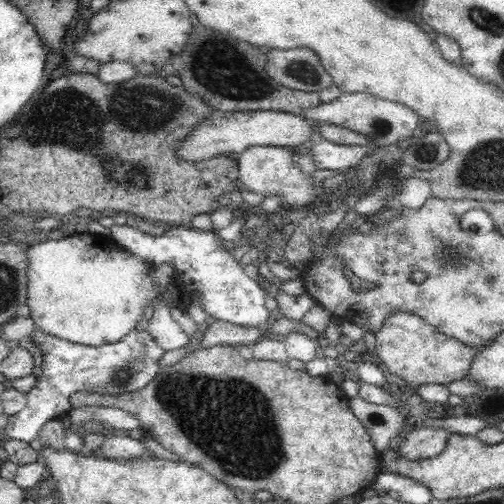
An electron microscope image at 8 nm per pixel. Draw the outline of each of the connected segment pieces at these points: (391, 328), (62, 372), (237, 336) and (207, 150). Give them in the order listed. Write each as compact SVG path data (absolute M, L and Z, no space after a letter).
M394 311L384 320L378 332L375 332L373 351L386 365L389 372L396 374L406 385L418 388L421 384L446 384L466 377L472 359L477 353L476 347L468 345L442 334L430 327L416 314Z
M133 329L122 340L97 347L84 346L32 330L30 338L44 352L44 370L37 383L27 392L27 405L14 416L9 416L3 436L7 440L29 443L38 438L42 426L54 418L62 418L72 409L68 399L78 391L106 395L134 394L144 388L163 367L158 365L166 350L162 350L150 333Z
M216 320L206 328L204 337L200 340L199 348L206 349L211 346L230 345L251 347L261 338L264 331L258 327L240 327Z
M242 111L232 114L232 120L228 117L217 117L209 121L203 121L178 148L178 153L184 159L206 159L220 153L244 152L246 148L275 146L296 147L309 140L315 132L313 122L306 121L303 117L277 111Z

